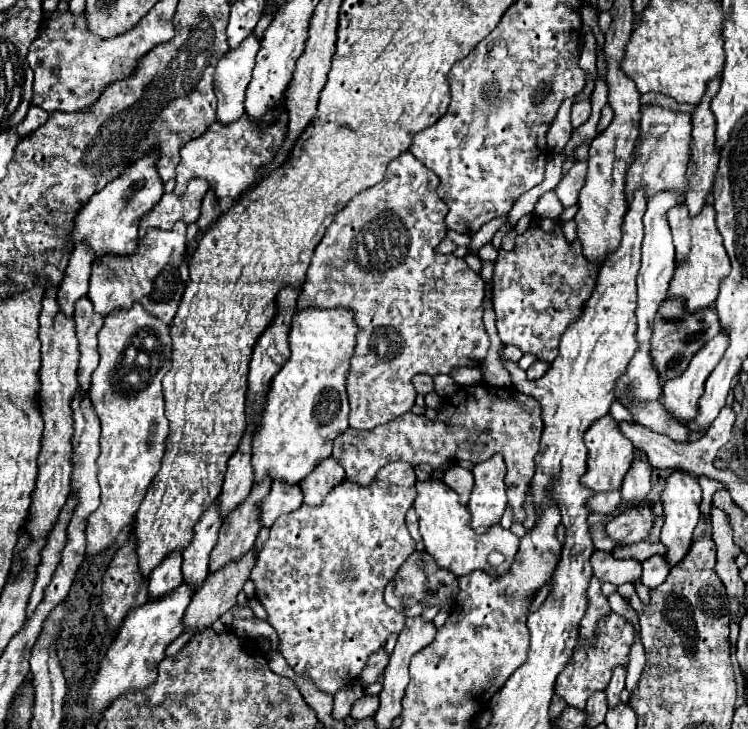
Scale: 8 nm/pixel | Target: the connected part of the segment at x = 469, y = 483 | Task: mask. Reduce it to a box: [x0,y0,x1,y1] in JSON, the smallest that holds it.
[443,465,473,505]

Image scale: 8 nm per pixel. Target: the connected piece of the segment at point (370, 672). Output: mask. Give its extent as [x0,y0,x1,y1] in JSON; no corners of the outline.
[359,647,389,685]

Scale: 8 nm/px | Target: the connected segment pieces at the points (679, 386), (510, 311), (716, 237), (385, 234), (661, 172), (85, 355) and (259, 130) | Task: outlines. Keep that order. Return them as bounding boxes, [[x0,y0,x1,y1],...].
[[663,331,729,419],[493,219,597,361],[667,205,729,311],[297,153,487,429],[627,105,691,203],[75,297,103,389],[175,101,287,199]]

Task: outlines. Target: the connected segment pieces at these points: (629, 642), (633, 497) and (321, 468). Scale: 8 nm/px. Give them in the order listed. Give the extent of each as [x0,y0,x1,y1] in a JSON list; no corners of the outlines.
[[555,613,635,709],[621,459,651,503],[299,457,345,505]]

